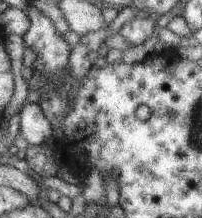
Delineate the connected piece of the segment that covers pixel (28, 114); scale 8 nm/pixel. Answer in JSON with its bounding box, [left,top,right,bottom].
[19,102,51,146]

